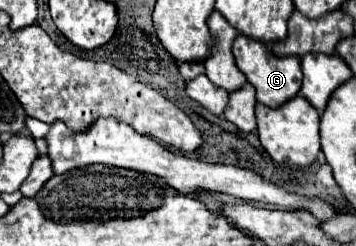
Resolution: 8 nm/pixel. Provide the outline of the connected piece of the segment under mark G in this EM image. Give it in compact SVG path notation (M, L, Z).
M238 36L234 40L234 58L236 58L236 66L240 68L240 72L248 78L248 82L256 88L256 100L264 106L270 108L280 108L284 102L292 100L298 90L300 90L300 82L302 82L302 70L300 70L300 58L276 58L266 44L256 42L252 38L244 38Z

